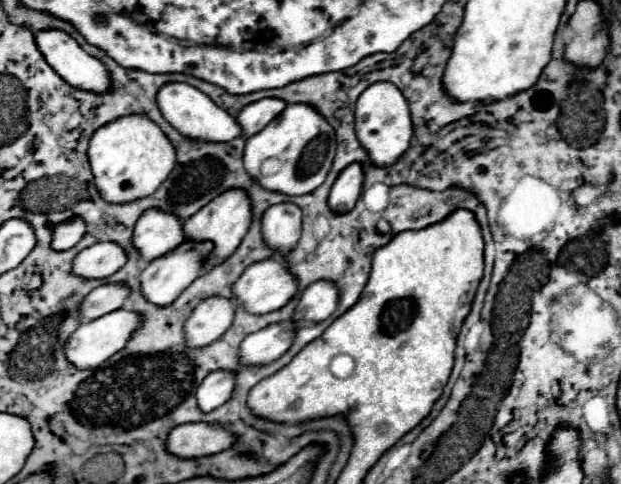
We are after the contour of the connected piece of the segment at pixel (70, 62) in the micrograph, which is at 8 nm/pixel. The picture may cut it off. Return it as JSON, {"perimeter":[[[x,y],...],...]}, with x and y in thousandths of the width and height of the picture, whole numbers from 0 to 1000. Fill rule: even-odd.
{"perimeter":[[[58,62],[55,66],[55,87],[64,103],[64,112],[74,120],[74,128],[87,140],[87,149],[93,157],[100,157],[110,174],[132,182],[132,186],[148,186],[148,190],[171,190],[177,178],[177,157],[174,145],[167,140],[167,132],[155,120],[148,120],[145,112],[138,112],[126,87],[103,62]]]}

